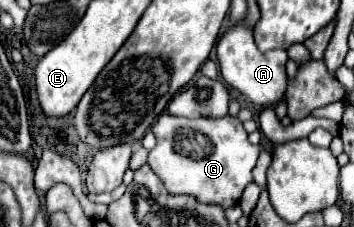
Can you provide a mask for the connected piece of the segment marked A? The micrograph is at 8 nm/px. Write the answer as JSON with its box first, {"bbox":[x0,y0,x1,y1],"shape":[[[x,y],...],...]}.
{"bbox":[216,22,288,106],"shape":[[[240,22],[236,26],[230,26],[222,34],[222,38],[216,44],[216,54],[218,54],[222,78],[234,90],[238,90],[242,96],[246,96],[252,104],[274,106],[278,100],[282,100],[286,80],[288,80],[288,76],[286,76],[286,60],[288,60],[286,50],[270,50],[270,52],[262,54],[254,42],[254,28]]]}

